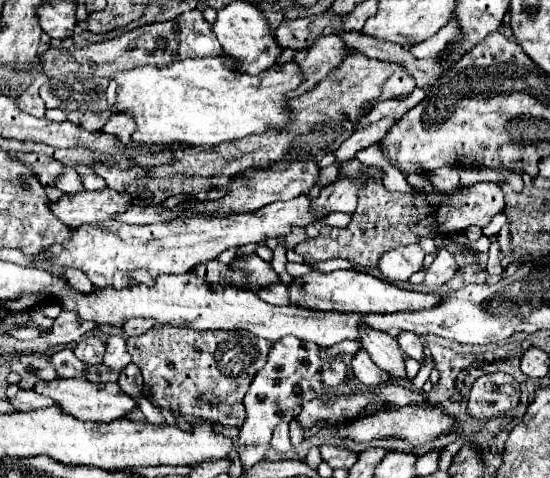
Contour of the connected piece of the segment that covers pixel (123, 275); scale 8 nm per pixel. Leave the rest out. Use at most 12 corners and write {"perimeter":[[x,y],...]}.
{"perimeter":[[310,194],[238,216],[108,220],[48,248],[94,286],[154,284],[324,220]]}

